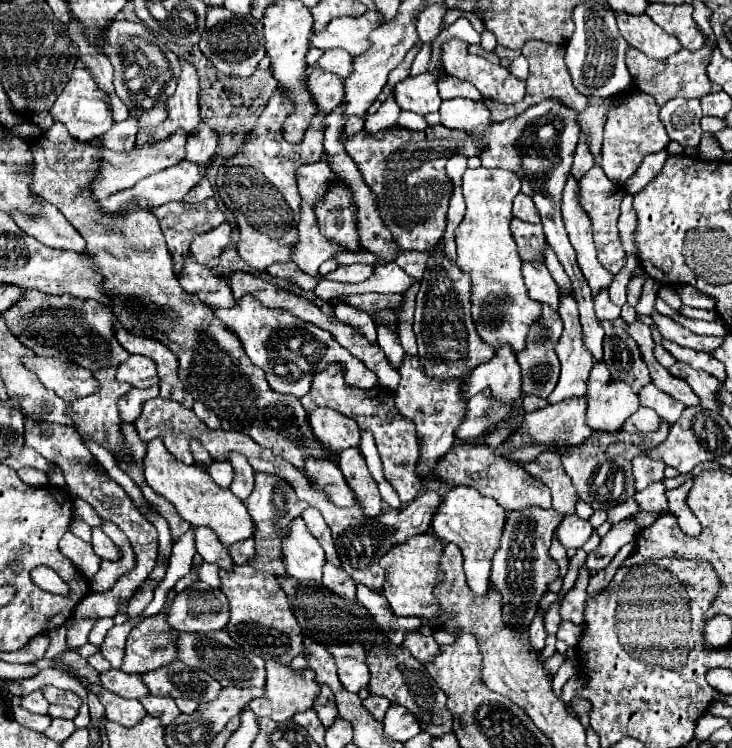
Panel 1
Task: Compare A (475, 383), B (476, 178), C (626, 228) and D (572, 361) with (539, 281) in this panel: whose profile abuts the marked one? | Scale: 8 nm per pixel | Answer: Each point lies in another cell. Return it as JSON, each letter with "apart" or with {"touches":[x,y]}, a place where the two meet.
{"A":"apart","B":{"touches":[525,286]},"C":"apart","D":{"touches":[558,300]}}

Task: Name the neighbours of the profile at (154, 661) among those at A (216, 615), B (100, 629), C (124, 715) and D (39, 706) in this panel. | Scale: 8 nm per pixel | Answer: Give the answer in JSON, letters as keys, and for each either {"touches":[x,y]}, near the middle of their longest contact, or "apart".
{"A":{"touches":[169,622]},"B":"apart","C":"apart","D":"apart"}

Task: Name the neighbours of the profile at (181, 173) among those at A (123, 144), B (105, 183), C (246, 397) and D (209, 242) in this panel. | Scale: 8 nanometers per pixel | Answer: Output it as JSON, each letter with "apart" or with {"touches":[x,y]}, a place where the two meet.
{"A":"apart","B":{"touches":[142,178]},"C":{"touches":[110,213]},"D":"apart"}

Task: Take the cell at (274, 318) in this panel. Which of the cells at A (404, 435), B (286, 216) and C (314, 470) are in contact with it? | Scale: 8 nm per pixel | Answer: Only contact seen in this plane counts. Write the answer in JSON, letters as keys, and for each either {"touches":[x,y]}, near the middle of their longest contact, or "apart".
{"A":{"touches":[343,381]},"B":"apart","C":"apart"}

